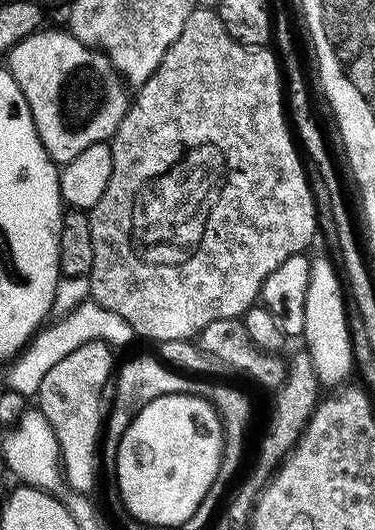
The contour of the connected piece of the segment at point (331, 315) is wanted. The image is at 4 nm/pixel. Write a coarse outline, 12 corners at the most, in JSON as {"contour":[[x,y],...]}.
{"contour":[[315,255],[301,339],[319,385],[355,371],[335,261]]}

